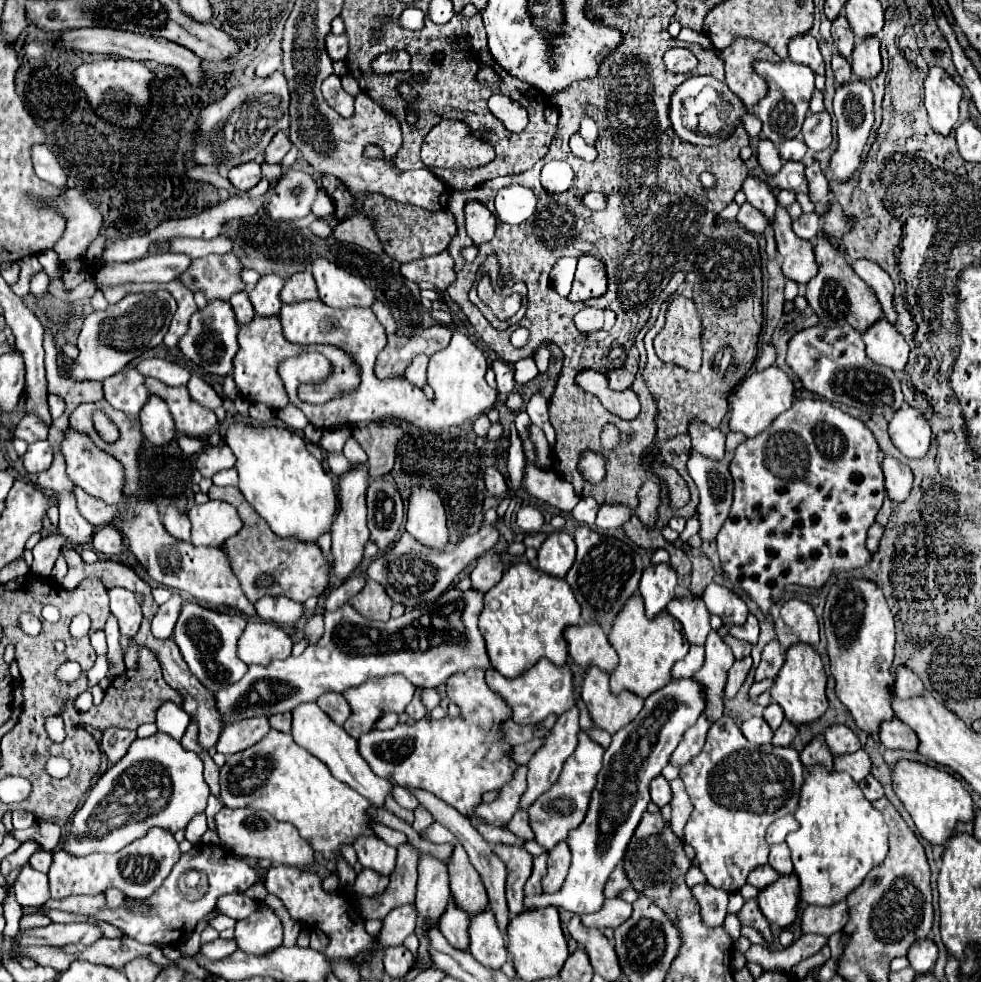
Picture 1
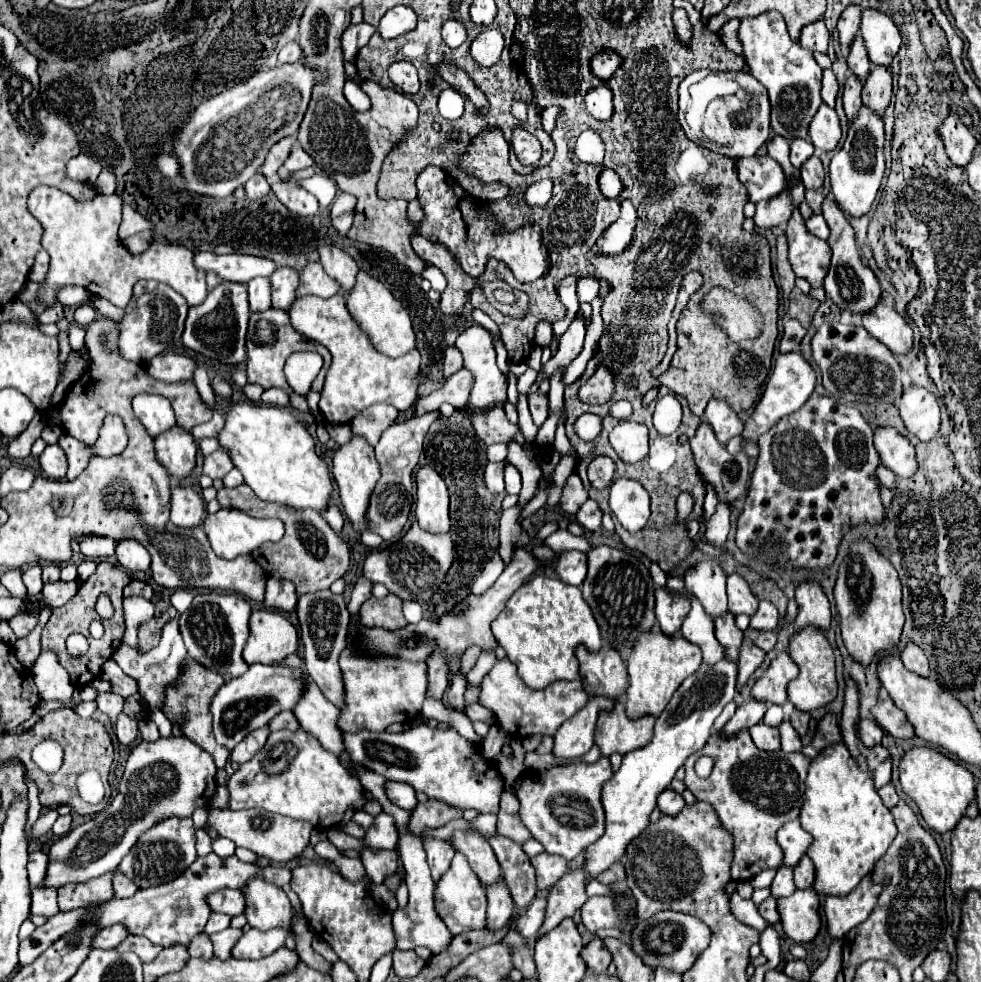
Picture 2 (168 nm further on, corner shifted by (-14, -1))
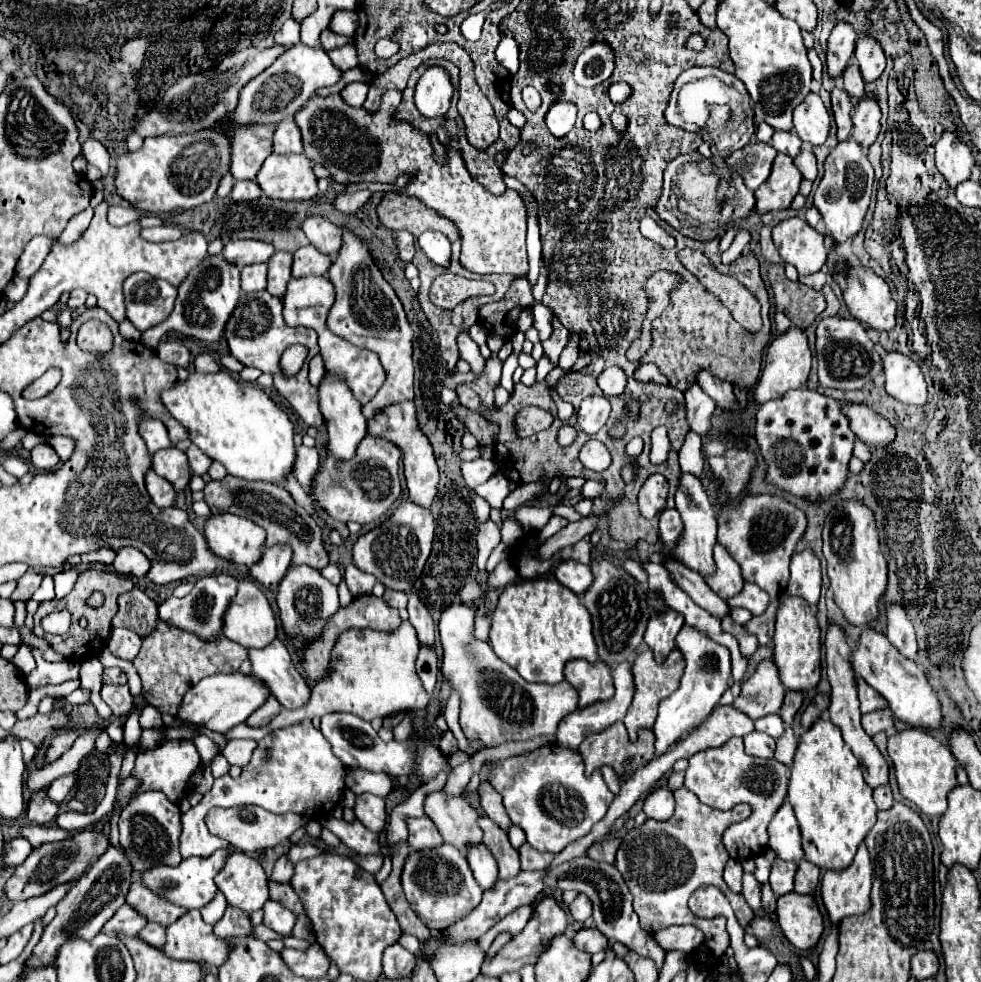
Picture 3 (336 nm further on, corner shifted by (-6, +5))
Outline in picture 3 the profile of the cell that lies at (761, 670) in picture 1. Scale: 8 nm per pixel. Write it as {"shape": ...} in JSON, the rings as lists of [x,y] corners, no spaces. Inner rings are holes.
{"shape":[[[764,660],[756,674],[742,682],[742,692],[734,700],[734,706],[748,714],[748,718],[764,718],[768,714],[776,714],[782,706],[786,688],[780,682],[778,668],[772,660]]]}

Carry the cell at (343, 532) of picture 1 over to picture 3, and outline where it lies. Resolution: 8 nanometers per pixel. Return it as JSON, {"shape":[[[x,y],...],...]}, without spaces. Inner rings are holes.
{"shape":[[[328,372],[322,376],[318,384],[318,404],[328,428],[328,436],[330,436],[328,450],[332,452],[332,456],[340,460],[354,458],[356,446],[366,436],[366,418],[362,414],[362,404],[352,396],[352,390],[348,390],[348,384],[344,382],[342,376],[328,374]]]}

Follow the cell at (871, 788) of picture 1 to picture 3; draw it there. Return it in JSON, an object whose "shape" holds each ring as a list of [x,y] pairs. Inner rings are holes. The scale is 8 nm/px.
{"shape":[[[880,786],[874,790],[874,802],[878,806],[878,810],[888,810],[892,808],[894,800],[892,800],[892,792],[890,792],[890,786]]]}

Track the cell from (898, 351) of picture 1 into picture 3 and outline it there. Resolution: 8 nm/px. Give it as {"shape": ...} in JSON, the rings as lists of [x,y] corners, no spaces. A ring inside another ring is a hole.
{"shape":[[[848,266],[848,272],[846,272],[846,288],[842,290],[842,296],[844,296],[844,302],[850,310],[850,314],[872,326],[874,330],[892,330],[894,324],[896,324],[896,302],[892,300],[890,296],[890,288],[886,284],[884,278],[880,278],[878,274],[874,274],[872,268],[866,268],[866,266]]]}

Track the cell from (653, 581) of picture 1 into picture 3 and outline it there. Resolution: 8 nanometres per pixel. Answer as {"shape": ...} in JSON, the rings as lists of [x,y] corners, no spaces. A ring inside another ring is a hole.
{"shape":[[[674,610],[658,614],[648,622],[644,640],[650,646],[650,650],[654,652],[656,662],[664,662],[664,658],[674,650],[674,646],[676,646],[674,638],[682,630],[682,626],[684,626],[684,618],[682,618],[682,614],[678,614]]]}

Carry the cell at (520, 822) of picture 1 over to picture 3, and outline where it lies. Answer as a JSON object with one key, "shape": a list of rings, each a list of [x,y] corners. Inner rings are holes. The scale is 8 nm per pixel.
{"shape":[[[480,782],[478,796],[480,796],[480,806],[486,812],[486,816],[492,818],[502,830],[506,830],[510,826],[510,818],[508,818],[504,806],[502,806],[500,794],[488,782]]]}

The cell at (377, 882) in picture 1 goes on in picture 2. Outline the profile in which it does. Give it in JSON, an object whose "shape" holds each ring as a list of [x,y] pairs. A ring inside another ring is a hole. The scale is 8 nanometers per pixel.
{"shape":[[[362,850],[362,864],[374,884],[384,884],[388,876],[396,874],[398,868],[398,854],[394,850],[382,850],[382,852],[372,852],[372,850]]]}

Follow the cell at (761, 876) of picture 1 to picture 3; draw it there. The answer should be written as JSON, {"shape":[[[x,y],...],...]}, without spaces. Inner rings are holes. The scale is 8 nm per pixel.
{"shape":[[[776,860],[776,866],[772,866],[770,872],[770,886],[776,896],[788,894],[794,890],[794,874],[796,874],[796,862],[784,862]]]}

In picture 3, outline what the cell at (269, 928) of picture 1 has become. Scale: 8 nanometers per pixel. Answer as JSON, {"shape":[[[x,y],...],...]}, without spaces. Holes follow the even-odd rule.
{"shape":[[[230,850],[228,860],[214,882],[228,904],[242,908],[248,914],[260,910],[268,900],[268,878],[260,862],[244,852]]]}

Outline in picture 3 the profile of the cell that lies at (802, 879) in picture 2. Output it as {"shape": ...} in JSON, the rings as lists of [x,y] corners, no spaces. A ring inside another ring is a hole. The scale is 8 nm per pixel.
{"shape":[[[804,858],[798,864],[796,872],[796,886],[794,892],[798,894],[812,894],[820,882],[820,868],[814,866],[812,862],[806,862]]]}

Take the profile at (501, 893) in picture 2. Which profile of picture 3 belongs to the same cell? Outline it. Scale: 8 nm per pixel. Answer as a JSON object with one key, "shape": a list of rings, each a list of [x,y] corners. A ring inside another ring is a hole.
{"shape":[[[480,842],[480,844],[472,844],[468,846],[468,852],[466,852],[466,858],[468,858],[468,864],[474,872],[474,878],[476,882],[488,890],[494,886],[494,882],[498,880],[498,866],[496,866],[496,860],[492,858],[490,850]]]}

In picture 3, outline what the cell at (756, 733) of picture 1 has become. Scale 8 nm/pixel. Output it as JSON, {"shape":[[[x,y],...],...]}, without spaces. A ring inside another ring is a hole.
{"shape":[[[750,732],[748,736],[744,736],[744,746],[746,746],[746,752],[750,756],[756,756],[756,758],[772,758],[774,756],[774,748],[776,748],[776,742],[768,736],[768,734],[762,734],[762,732]]]}

